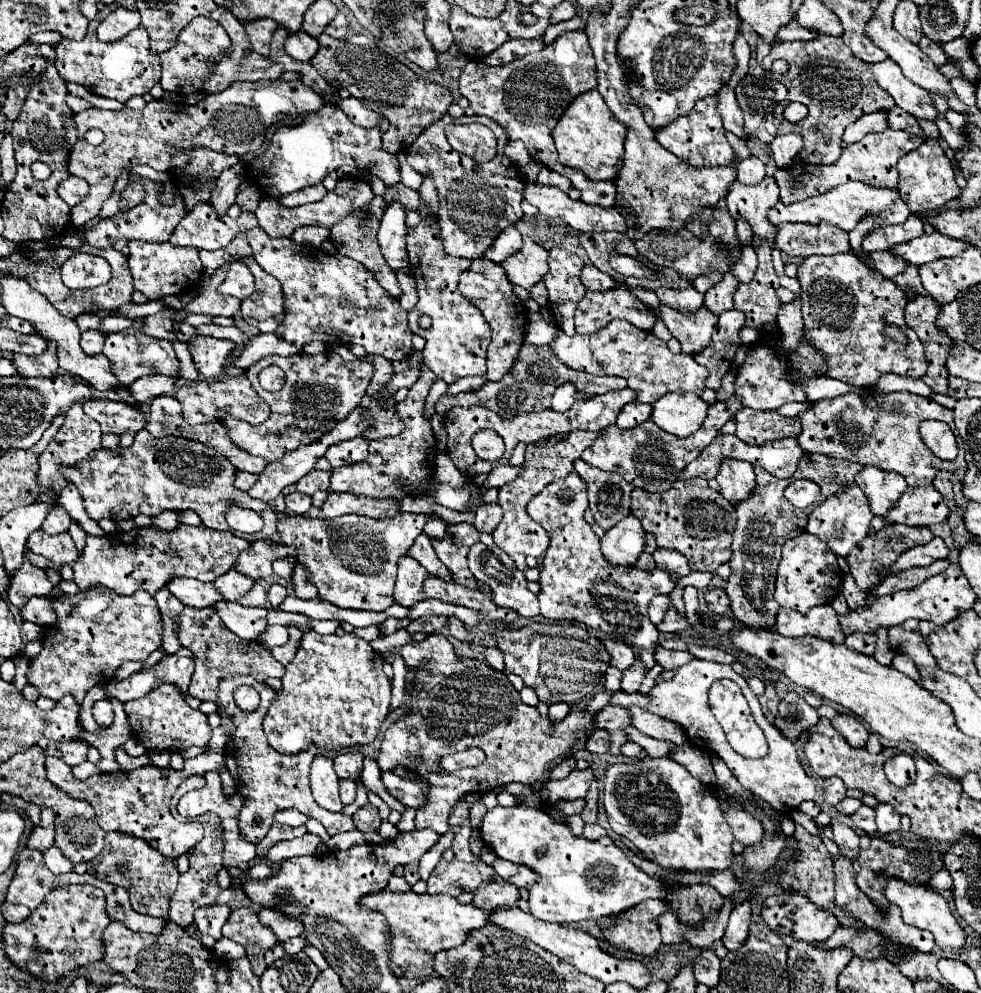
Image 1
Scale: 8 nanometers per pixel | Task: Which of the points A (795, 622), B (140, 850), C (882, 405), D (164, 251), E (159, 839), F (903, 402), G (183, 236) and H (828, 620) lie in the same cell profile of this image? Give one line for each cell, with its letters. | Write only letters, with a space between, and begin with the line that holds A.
A H
B
C F
D
E
G

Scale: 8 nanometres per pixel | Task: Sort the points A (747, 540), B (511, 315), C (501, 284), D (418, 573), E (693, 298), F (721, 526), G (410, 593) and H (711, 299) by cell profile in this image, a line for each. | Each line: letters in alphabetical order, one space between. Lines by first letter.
A
B C
D G
E
F
H

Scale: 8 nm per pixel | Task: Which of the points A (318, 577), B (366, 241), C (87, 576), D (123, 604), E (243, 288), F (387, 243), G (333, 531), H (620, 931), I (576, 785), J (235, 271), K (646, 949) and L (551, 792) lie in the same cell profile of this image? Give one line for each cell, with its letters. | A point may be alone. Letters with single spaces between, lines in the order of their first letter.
A G
B
C
D
E J
F
H K
I L

